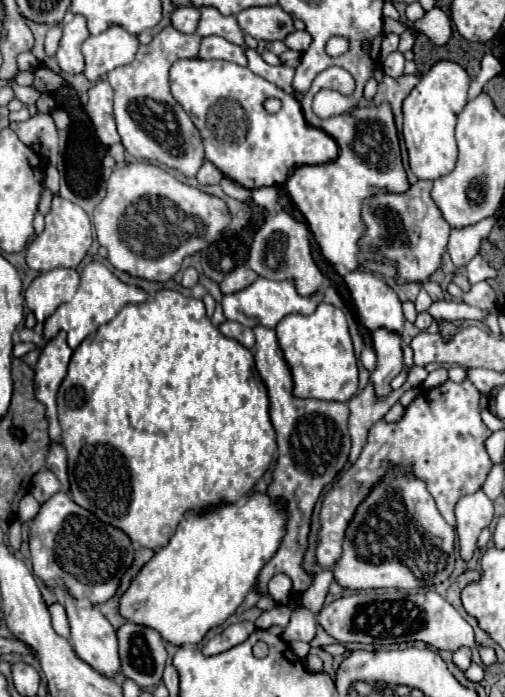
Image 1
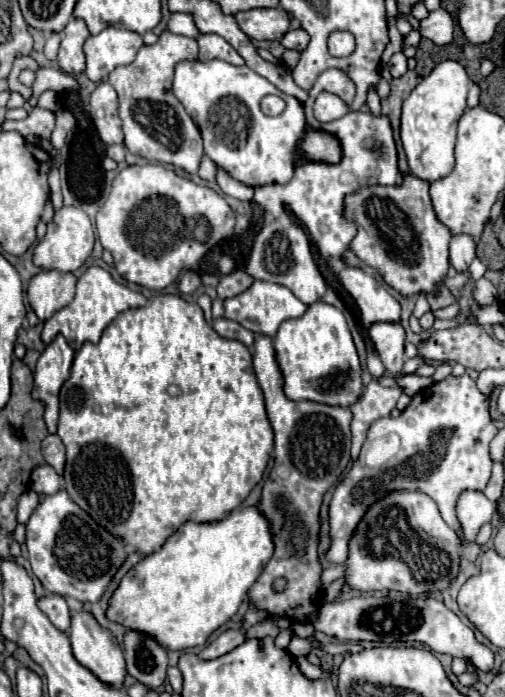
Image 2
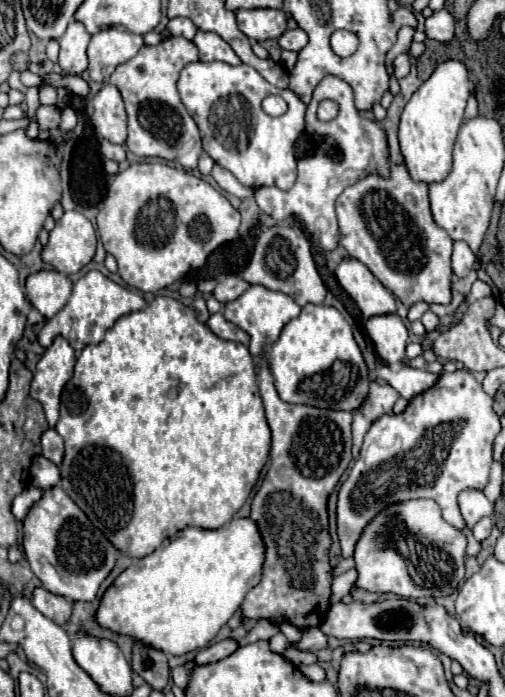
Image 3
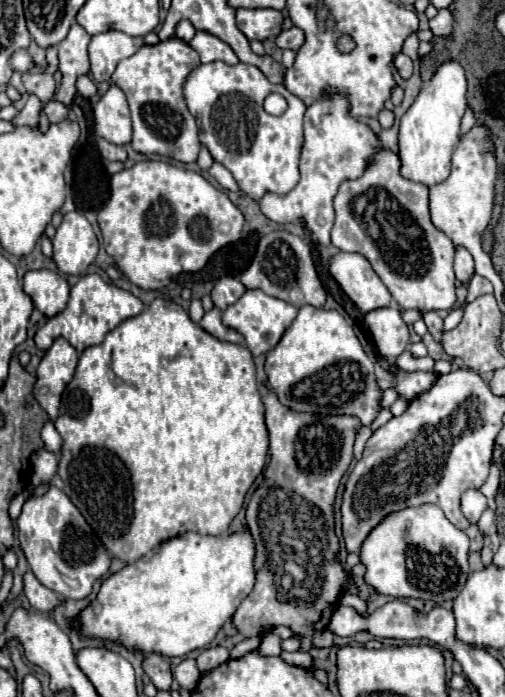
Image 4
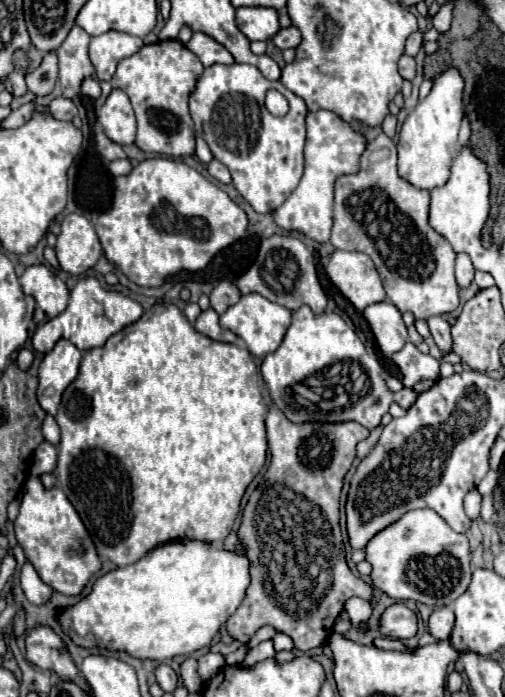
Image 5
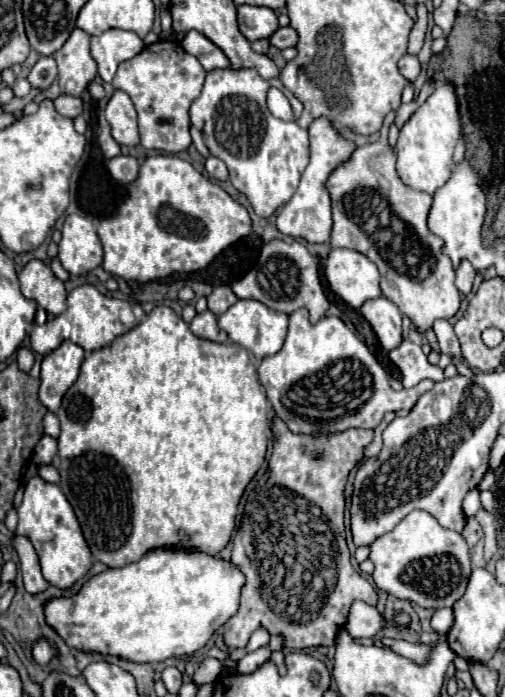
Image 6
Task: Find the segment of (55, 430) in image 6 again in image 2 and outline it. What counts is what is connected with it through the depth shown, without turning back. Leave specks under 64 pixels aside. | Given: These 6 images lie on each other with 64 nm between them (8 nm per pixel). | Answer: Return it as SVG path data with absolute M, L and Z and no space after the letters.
M50 434L50 436L44 438L44 442L42 442L42 454L44 454L46 464L50 464L62 476L66 456L64 456L64 444L62 444L62 440L56 434Z

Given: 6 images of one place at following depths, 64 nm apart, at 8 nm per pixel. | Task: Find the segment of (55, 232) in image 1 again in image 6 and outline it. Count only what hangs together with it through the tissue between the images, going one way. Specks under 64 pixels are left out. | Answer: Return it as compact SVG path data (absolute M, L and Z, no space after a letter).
M78 214L66 216L58 242L58 260L70 274L86 274L102 264L102 244L90 220Z

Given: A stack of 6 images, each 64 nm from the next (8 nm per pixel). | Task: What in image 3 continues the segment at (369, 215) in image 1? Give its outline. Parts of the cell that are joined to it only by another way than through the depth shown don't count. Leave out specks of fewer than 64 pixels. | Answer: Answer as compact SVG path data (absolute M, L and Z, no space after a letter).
M392 164L390 180L372 174L348 186L336 202L336 214L342 234L340 246L366 264L398 300L408 306L418 300L450 302L452 238L432 218L426 182L410 180L404 166Z

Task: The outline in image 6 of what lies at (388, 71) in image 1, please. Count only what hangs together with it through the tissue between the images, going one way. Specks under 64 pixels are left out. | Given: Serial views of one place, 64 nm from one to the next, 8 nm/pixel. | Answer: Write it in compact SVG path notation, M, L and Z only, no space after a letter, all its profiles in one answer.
M412 54L402 56L400 62L398 62L398 68L400 68L400 74L402 74L406 80L410 80L410 82L414 82L414 80L418 78L418 74L420 74L420 62L418 62L418 58L412 56Z

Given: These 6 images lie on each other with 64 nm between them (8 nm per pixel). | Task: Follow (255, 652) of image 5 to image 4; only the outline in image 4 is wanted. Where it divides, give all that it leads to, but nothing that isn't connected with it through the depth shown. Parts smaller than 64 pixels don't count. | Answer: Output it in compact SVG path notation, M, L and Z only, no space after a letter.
M268 634L268 636L262 640L262 644L260 644L260 652L268 654L268 656L280 656L280 652L282 652L280 644L282 644L282 638L280 638L280 636Z

